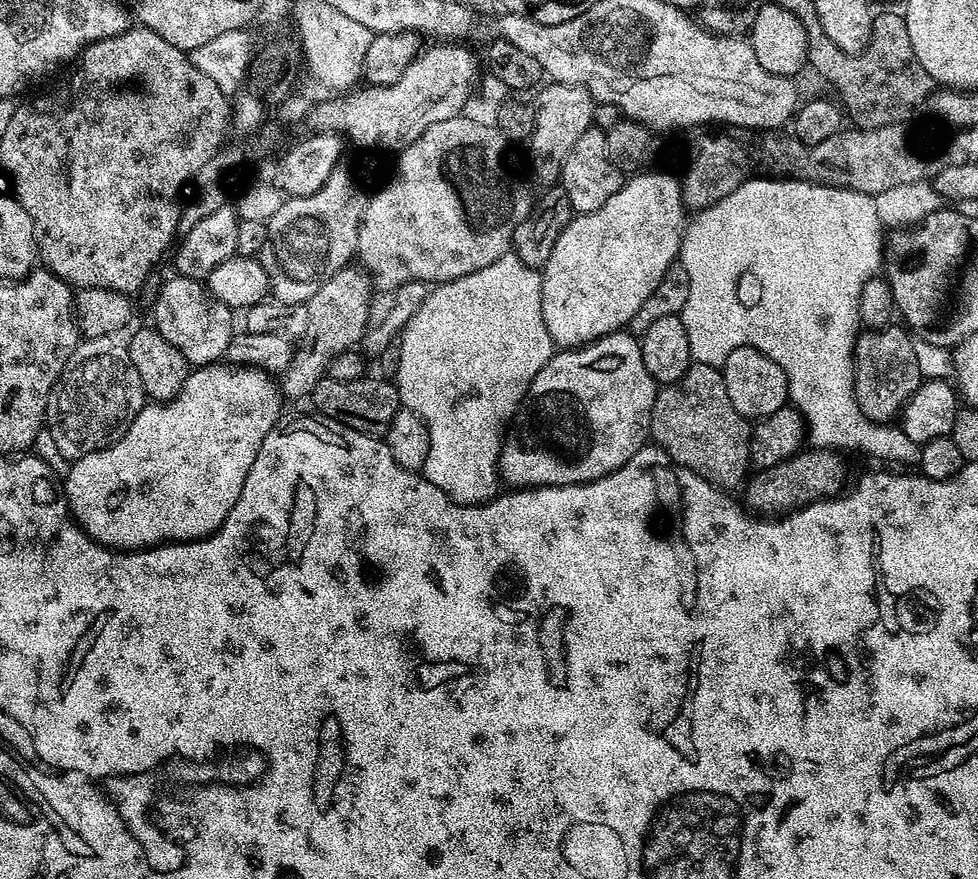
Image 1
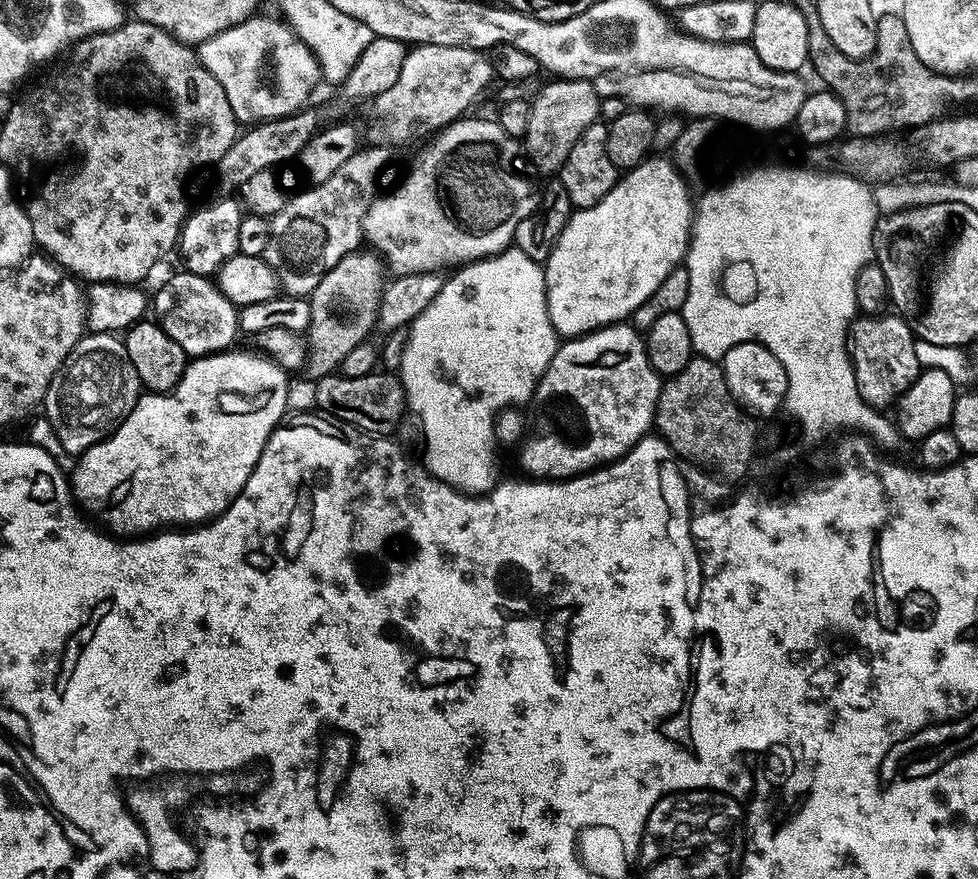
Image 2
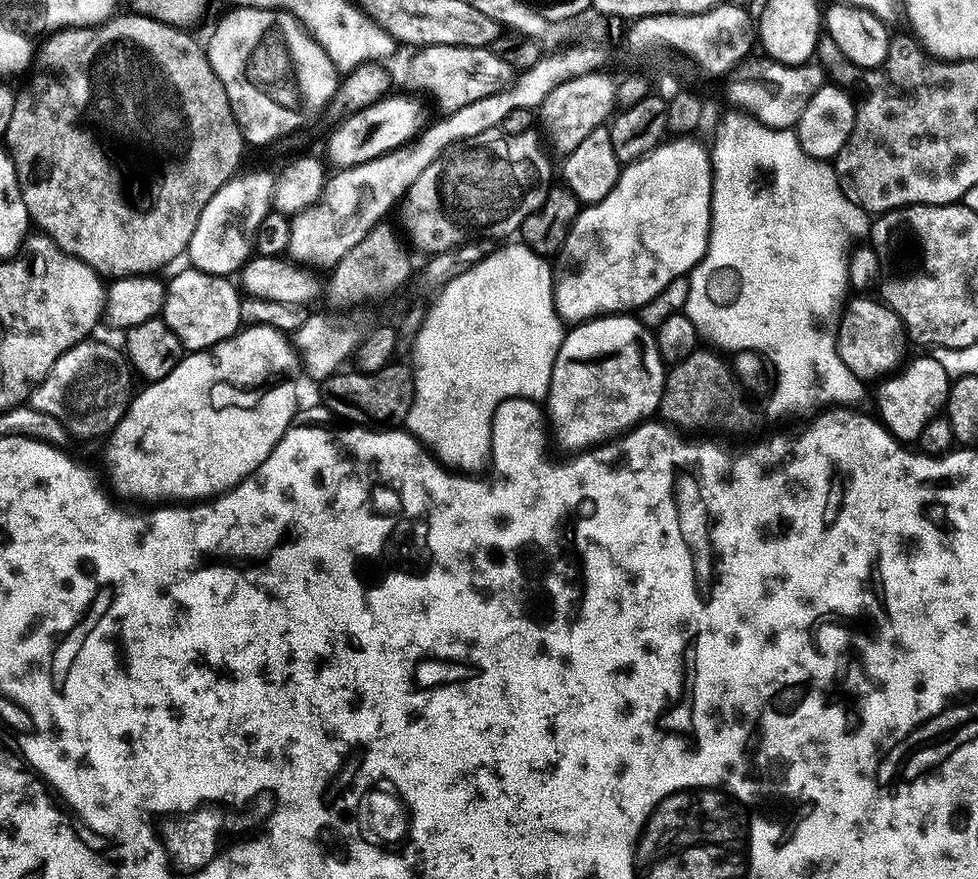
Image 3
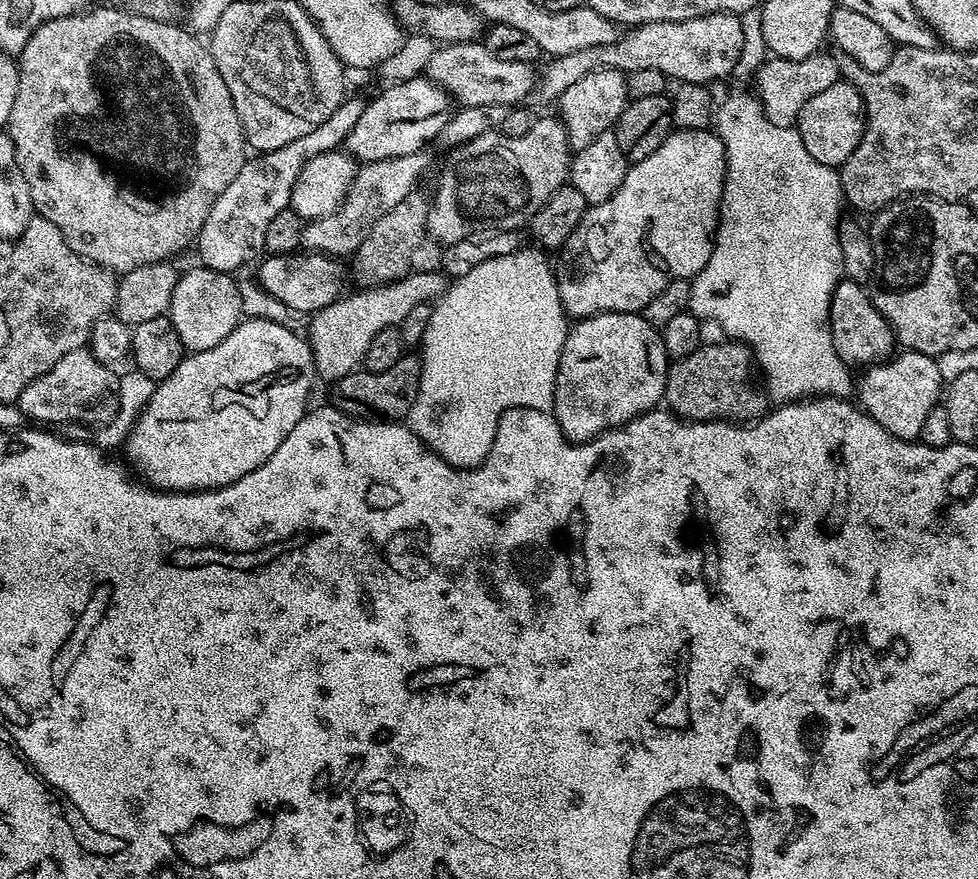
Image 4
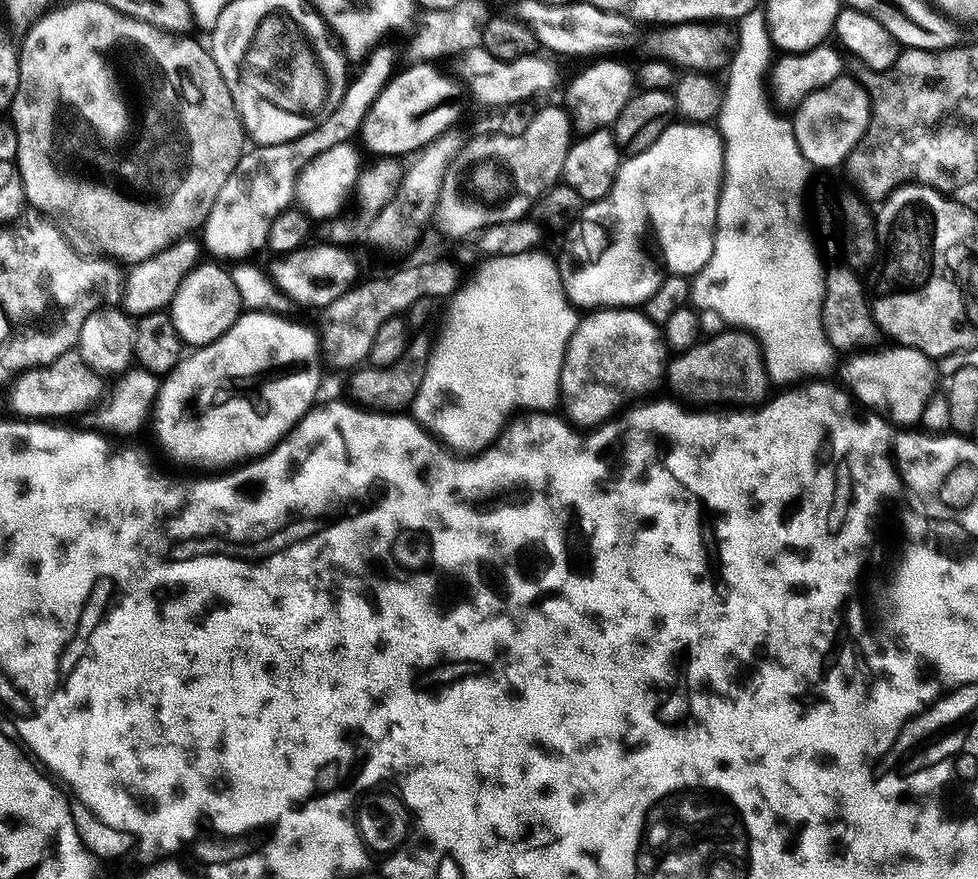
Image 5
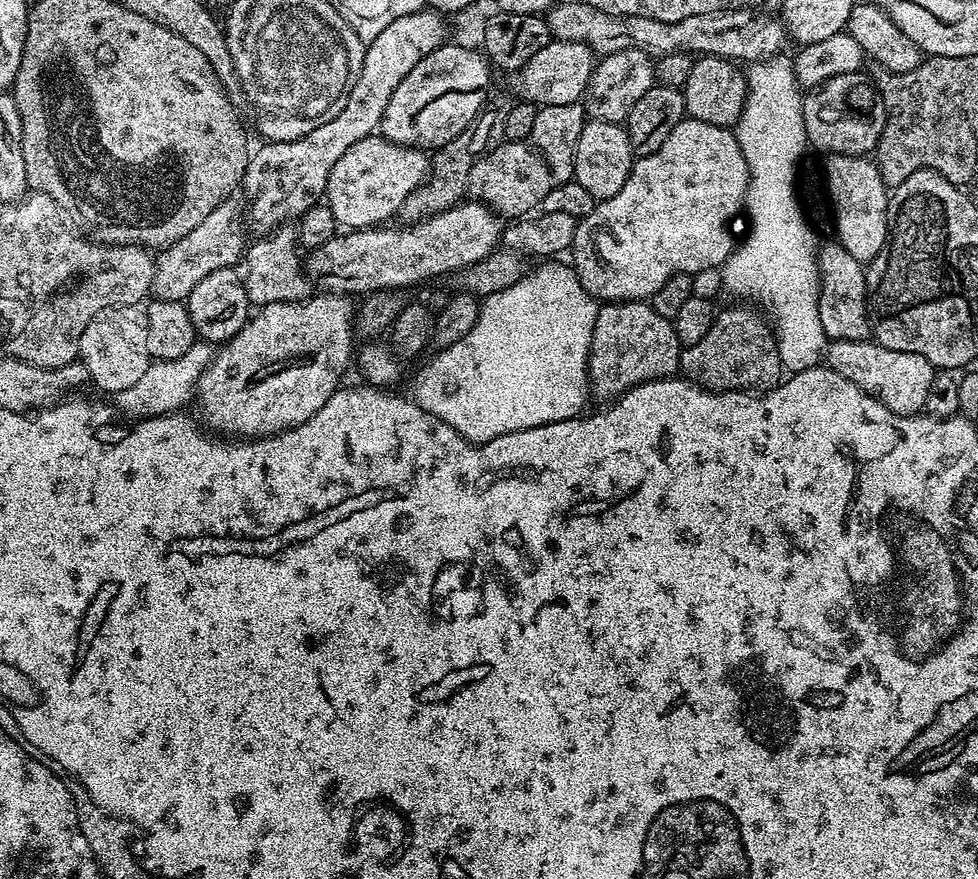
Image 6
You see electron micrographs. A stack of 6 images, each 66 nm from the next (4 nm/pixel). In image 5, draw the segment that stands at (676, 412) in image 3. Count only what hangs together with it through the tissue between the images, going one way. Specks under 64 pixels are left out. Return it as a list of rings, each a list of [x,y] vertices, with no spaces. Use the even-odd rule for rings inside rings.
[[[743,330],[724,331],[728,332],[720,332],[709,340],[701,339],[693,348],[673,355],[666,365],[666,384],[677,392],[675,395],[681,401],[692,406],[759,406],[765,403],[770,396],[770,381],[764,369],[764,354],[760,351],[759,340]]]

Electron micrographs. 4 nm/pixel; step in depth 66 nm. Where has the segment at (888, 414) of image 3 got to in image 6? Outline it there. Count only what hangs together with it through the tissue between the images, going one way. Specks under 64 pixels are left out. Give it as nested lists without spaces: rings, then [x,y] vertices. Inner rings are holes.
[[[833,340],[826,348],[826,364],[842,378],[854,382],[868,396],[879,400],[895,416],[914,416],[929,401],[934,369],[928,361],[909,352],[891,352],[872,342]]]

